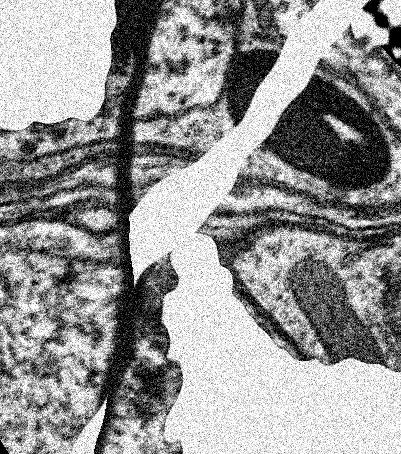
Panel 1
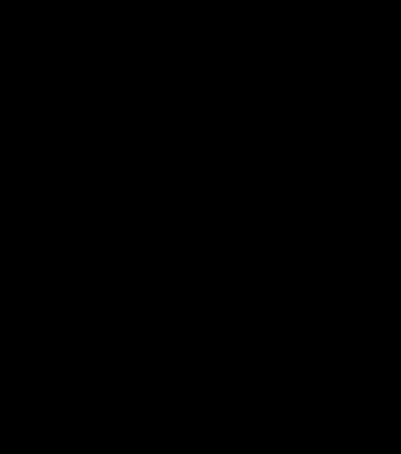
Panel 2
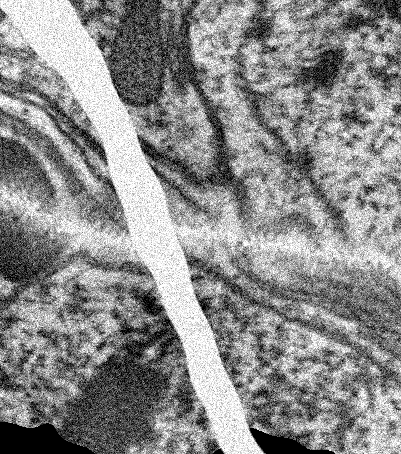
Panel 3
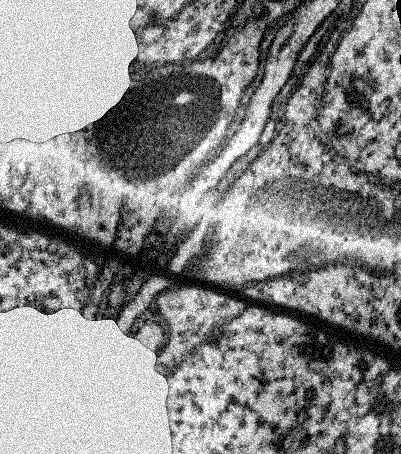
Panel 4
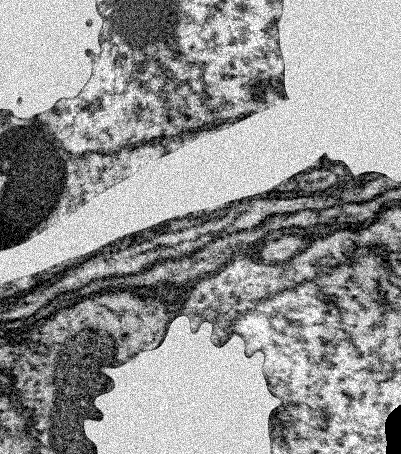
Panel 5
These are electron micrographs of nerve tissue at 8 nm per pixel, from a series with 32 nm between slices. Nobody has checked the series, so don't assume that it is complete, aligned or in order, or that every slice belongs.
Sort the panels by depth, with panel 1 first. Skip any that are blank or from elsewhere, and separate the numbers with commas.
1, 5, 4, 3

